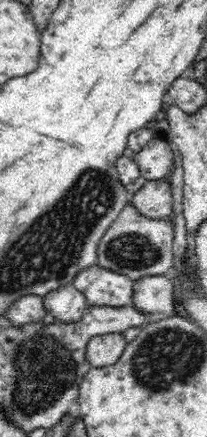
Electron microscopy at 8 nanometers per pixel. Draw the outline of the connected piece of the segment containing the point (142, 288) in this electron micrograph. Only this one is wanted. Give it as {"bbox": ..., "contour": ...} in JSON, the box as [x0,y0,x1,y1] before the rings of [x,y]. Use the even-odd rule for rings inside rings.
{"bbox":[132,275,174,318],"contour":[[[163,275],[144,276],[133,280],[132,306],[156,318],[172,316],[174,290],[172,281]]]}

